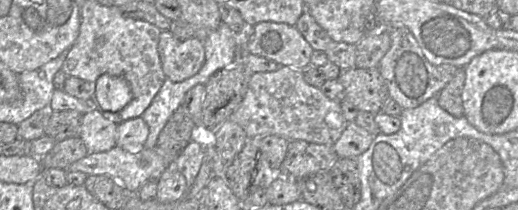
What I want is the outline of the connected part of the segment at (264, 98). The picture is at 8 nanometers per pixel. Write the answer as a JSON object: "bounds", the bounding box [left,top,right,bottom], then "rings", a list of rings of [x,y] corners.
{"bounds":[229,66,349,146],"rings":[[[281,66],[273,72],[253,73],[242,103],[229,119],[244,129],[247,138],[277,135],[288,141],[303,140],[331,146],[349,123],[340,102],[328,98],[320,88],[308,84],[302,71],[289,66]]]}

